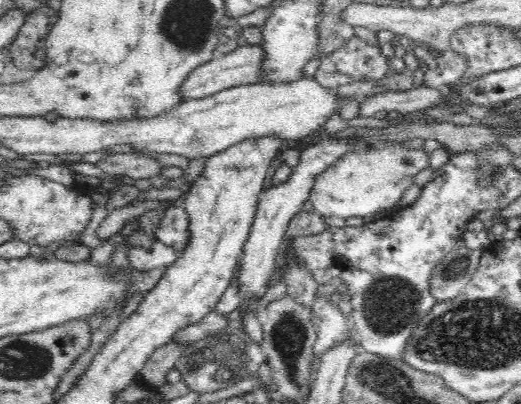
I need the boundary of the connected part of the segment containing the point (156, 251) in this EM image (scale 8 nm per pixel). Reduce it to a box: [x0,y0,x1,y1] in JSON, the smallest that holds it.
[128,241,182,271]

